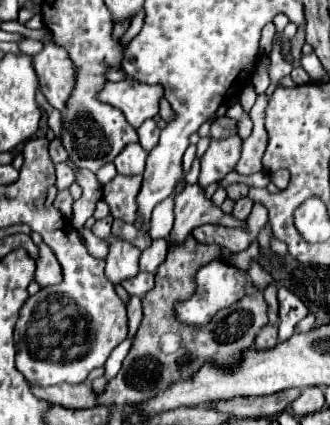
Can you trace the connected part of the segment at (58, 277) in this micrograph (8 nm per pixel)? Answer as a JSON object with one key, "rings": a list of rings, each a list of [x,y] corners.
{"rings":[[[40,244],[38,248],[40,248],[40,256],[36,260],[34,280],[40,286],[56,286],[58,282],[62,282],[62,266],[54,258],[54,252],[46,244]]]}

